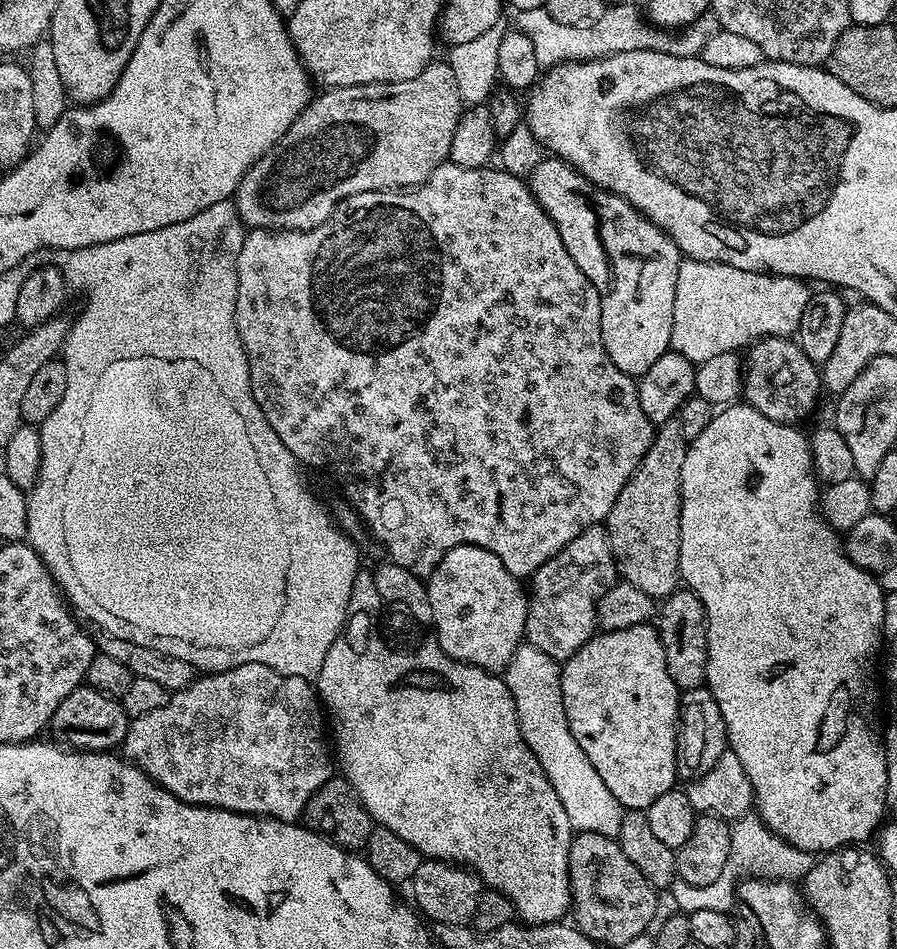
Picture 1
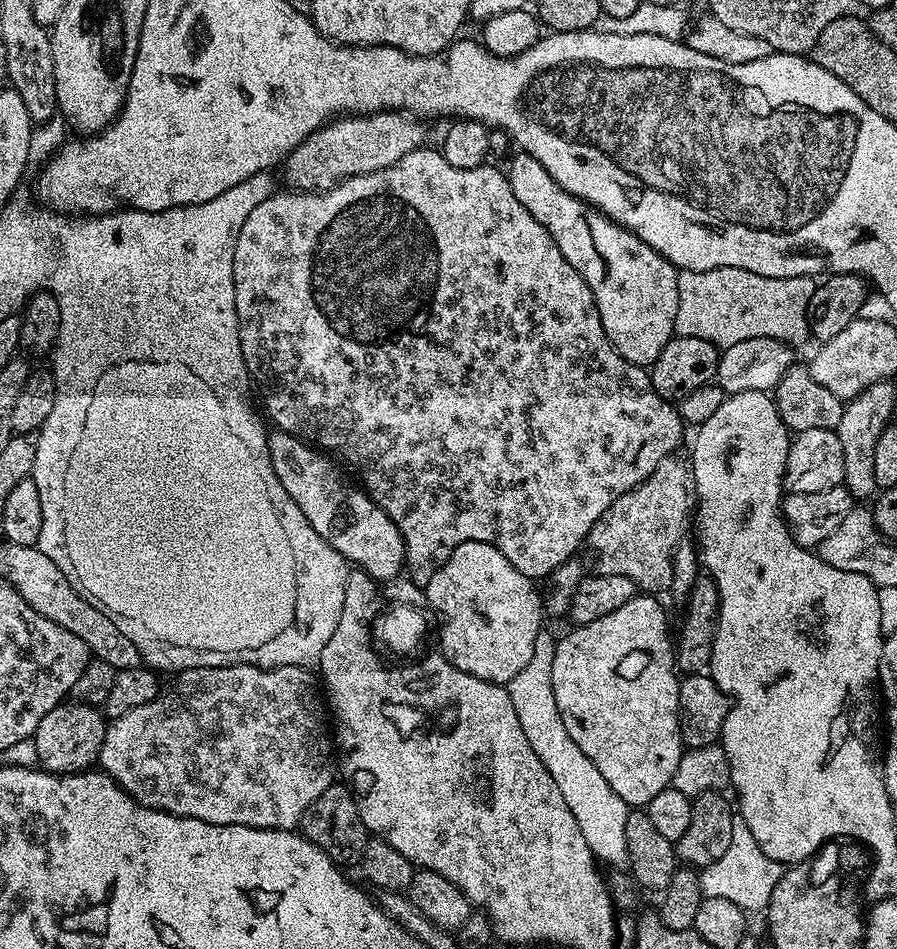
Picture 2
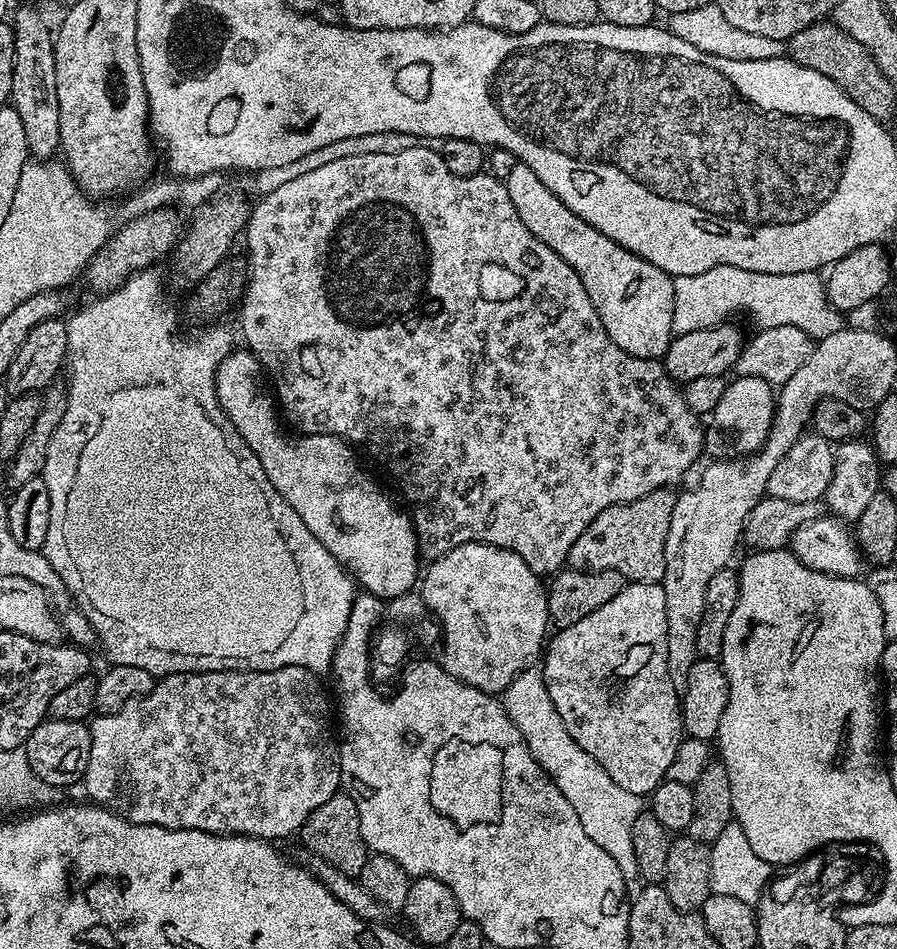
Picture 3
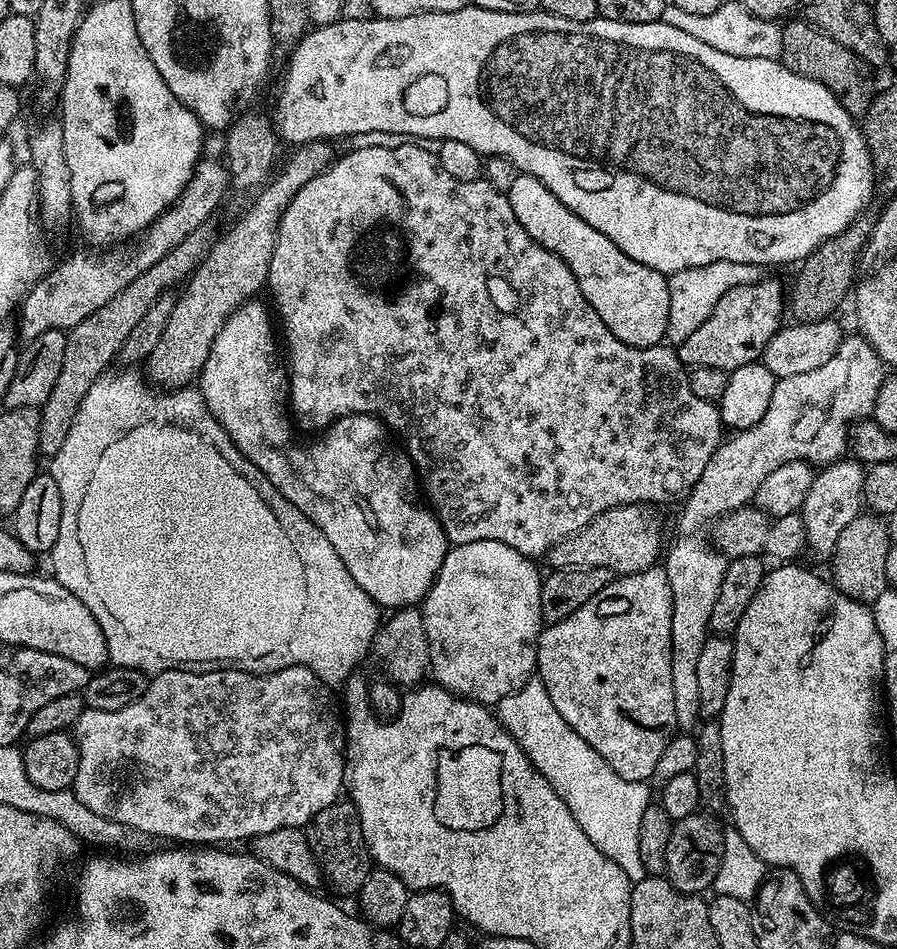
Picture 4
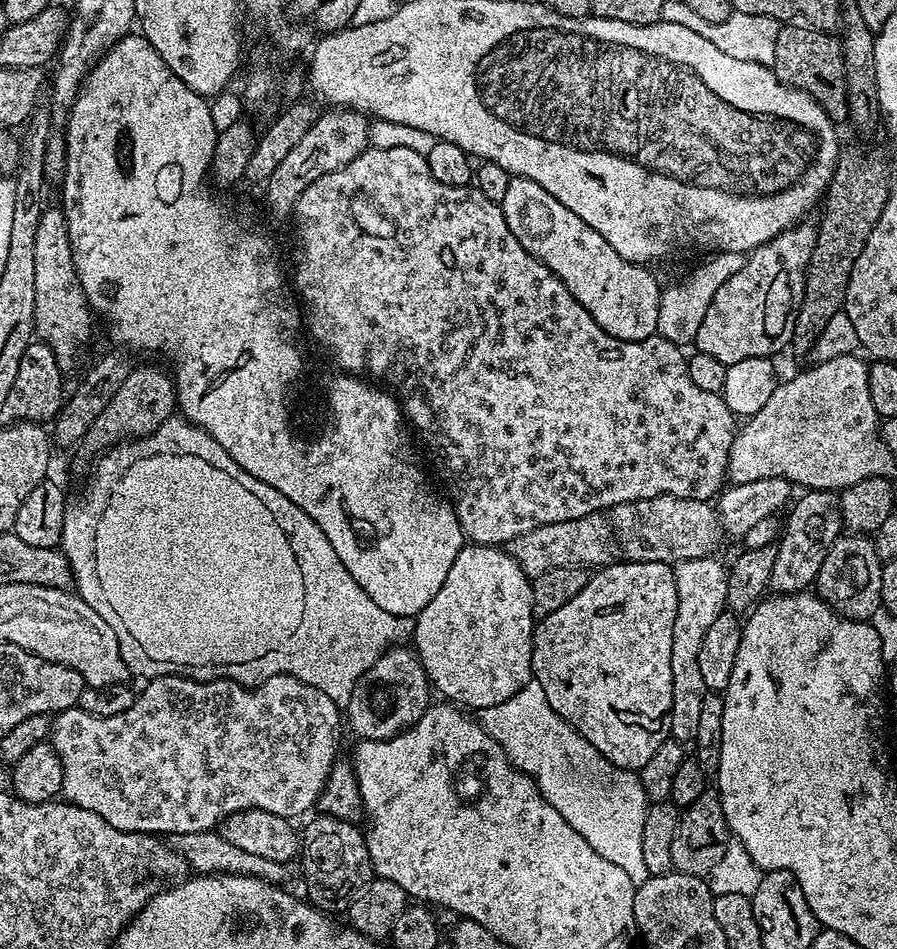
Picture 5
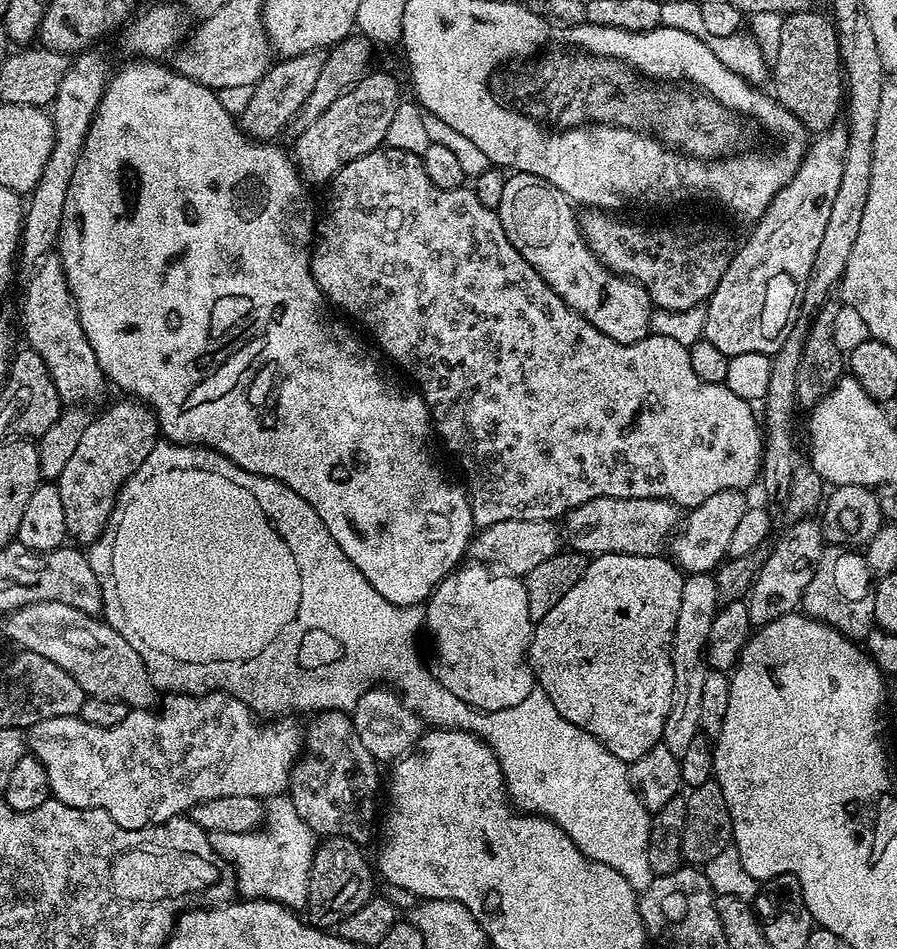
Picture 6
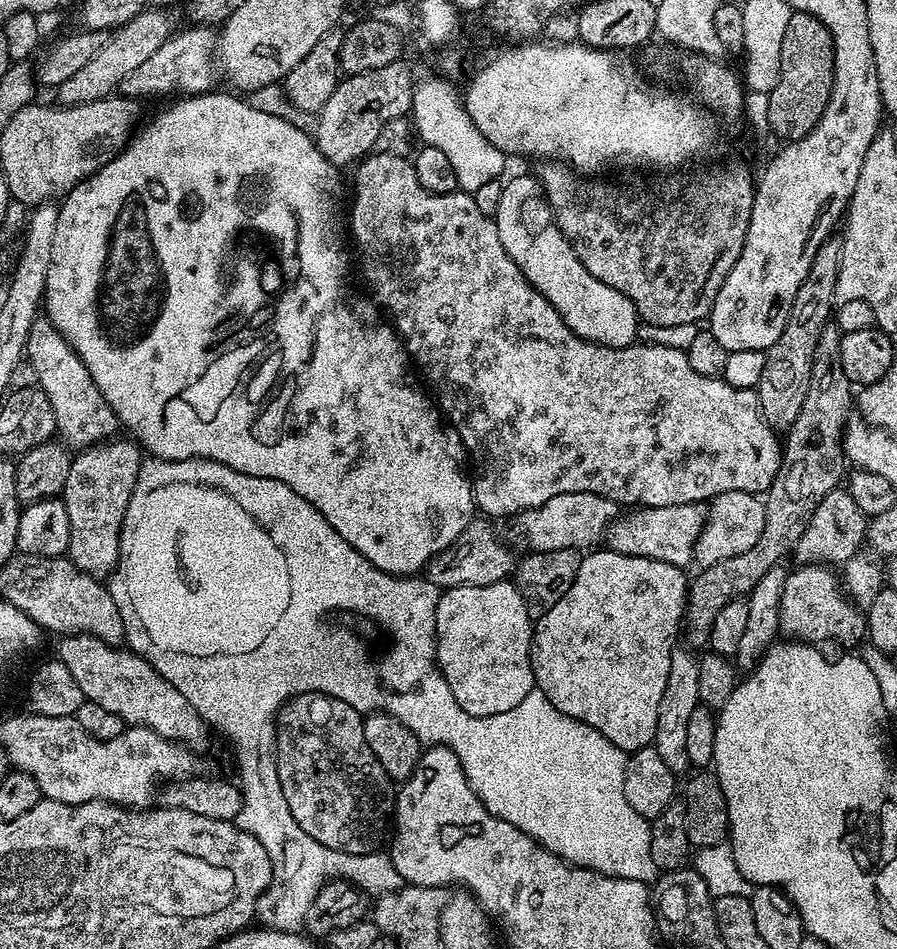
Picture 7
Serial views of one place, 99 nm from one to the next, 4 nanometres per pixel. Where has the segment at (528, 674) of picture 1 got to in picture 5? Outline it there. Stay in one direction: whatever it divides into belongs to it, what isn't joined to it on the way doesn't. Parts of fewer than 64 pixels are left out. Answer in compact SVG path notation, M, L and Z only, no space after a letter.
M535 679L522 686L514 698L506 698L506 702L498 706L479 709L478 722L486 734L506 750L512 765L531 776L546 802L550 802L606 862L619 866L634 885L648 880L646 862L642 859L642 826L646 826L650 801L636 772L614 766L598 754L598 750L550 706Z

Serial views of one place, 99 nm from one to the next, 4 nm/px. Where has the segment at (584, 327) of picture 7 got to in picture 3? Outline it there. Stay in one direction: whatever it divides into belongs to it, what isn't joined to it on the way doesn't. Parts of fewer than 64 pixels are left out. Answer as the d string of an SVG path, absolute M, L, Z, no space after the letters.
M517 162L503 182L510 194L510 202L514 202L514 210L518 210L518 218L522 218L522 226L526 226L538 242L546 242L546 246L550 246L550 250L554 250L554 254L582 278L582 286L586 286L586 294L594 310L598 310L606 334L610 334L626 354L660 360L674 338L673 277L606 238L606 234L594 230L590 222L578 218L578 214L553 194L530 166Z

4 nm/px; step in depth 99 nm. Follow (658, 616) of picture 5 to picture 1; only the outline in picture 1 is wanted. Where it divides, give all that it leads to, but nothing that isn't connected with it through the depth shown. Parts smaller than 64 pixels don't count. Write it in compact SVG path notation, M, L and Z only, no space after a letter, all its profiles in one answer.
M651 623L630 626L626 630L614 630L613 632L601 631L593 635L591 640L584 643L569 660L563 661L560 670L560 681L562 682L562 706L566 706L566 722L570 722L570 734L574 734L574 742L582 746L586 758L590 758L590 766L598 770L602 782L614 798L626 810L638 808L646 810L654 802L654 798L662 798L662 794L673 791L677 783L678 773L676 771L676 737L678 735L678 721L680 719L680 694L681 689L677 688L674 678L670 678L670 670L666 670L666 654L662 650L659 631Z

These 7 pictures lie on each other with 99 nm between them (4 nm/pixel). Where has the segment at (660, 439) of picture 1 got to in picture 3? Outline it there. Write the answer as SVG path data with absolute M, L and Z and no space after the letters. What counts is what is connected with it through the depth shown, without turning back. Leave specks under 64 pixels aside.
M659 488L634 502L615 504L602 510L602 514L578 534L578 542L570 546L567 567L578 572L618 570L625 581L641 584L663 581L666 534L670 534L670 514L674 514L676 498L677 493L672 488Z

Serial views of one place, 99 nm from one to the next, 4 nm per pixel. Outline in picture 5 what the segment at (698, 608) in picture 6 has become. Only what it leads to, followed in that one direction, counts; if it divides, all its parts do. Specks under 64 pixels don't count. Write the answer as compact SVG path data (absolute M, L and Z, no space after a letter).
M716 558L703 560L684 560L675 565L676 585L678 586L678 614L674 614L674 642L670 642L670 678L672 679L672 705L668 711L668 731L671 739L681 742L695 741L698 734L698 718L702 711L702 698L706 689L702 682L702 669L698 667L698 654L706 638L706 630L728 608L726 586L728 585L728 568L720 565Z

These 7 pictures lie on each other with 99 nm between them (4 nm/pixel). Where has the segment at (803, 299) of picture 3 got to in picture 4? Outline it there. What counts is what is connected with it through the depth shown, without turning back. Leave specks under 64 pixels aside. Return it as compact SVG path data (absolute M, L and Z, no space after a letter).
M710 262L710 266L694 266L686 270L678 270L668 276L670 290L670 318L666 322L666 340L669 345L679 346L710 318L714 306L722 299L726 290L734 290L734 286L753 283L758 272L757 265L746 262Z

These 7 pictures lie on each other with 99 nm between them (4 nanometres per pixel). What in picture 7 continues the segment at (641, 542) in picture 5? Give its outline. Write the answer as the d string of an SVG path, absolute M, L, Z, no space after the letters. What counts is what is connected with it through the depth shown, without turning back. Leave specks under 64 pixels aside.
M575 491L573 494L558 494L538 508L521 512L516 523L528 538L529 549L536 552L574 549L588 550L605 537L609 525L617 519L618 506L605 496Z

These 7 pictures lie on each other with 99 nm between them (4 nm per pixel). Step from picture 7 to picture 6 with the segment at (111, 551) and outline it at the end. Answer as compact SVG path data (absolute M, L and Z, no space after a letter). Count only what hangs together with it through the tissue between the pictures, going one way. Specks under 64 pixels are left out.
M120 398L117 404L112 404L101 416L93 415L83 431L79 445L71 459L67 460L67 465L63 467L62 474L54 480L58 494L62 497L62 511L66 517L66 530L77 545L91 546L101 539L100 535L108 532L108 519L112 517L112 512L116 508L116 501L120 499L120 491L126 481L131 478L146 462L150 450L158 443L160 427L156 421L156 415L146 404L140 403L135 398Z

